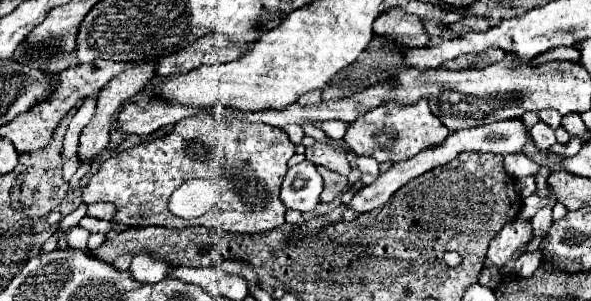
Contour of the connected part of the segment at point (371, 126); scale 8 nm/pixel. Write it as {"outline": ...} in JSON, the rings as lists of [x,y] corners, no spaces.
{"outline":[[[421,99],[417,105],[387,103],[383,107],[375,107],[375,111],[369,111],[367,115],[359,117],[355,123],[349,125],[345,143],[355,155],[367,155],[377,159],[379,163],[383,161],[397,163],[411,159],[425,149],[441,145],[447,139],[447,135],[449,135],[447,127],[431,113],[427,99]]]}

